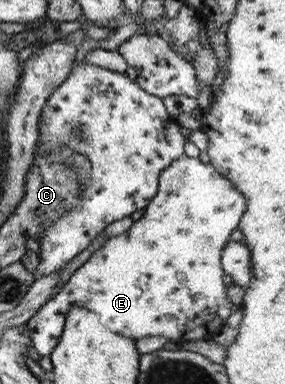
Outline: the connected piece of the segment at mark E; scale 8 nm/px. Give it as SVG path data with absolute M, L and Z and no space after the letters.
M183 154L178 159L172 161L172 164L168 165L160 173L157 182L157 192L143 210L144 213L140 219L133 221L132 225L124 233L107 238L97 250L93 251L89 258L74 270L74 273L70 275L64 286L46 303L42 304L42 307L37 309L37 312L26 322L30 332L31 346L34 347L34 351L38 355L49 355L53 350L53 347L58 343L58 337L60 337L63 328L65 313L67 309L70 309L70 306L75 305L84 306L86 309L96 312L99 315L100 323L111 332L133 340L148 337L149 335L158 335L166 337L171 341L176 339L214 341L215 337L220 333L221 327L225 325L226 317L233 311L231 303L227 300L227 287L222 282L223 271L220 263L220 254L222 248L230 239L230 231L238 227L239 219L244 215L244 211L246 211L244 196L234 189L234 186L230 184L228 179L216 173L209 163L201 163L197 158L193 159Z

